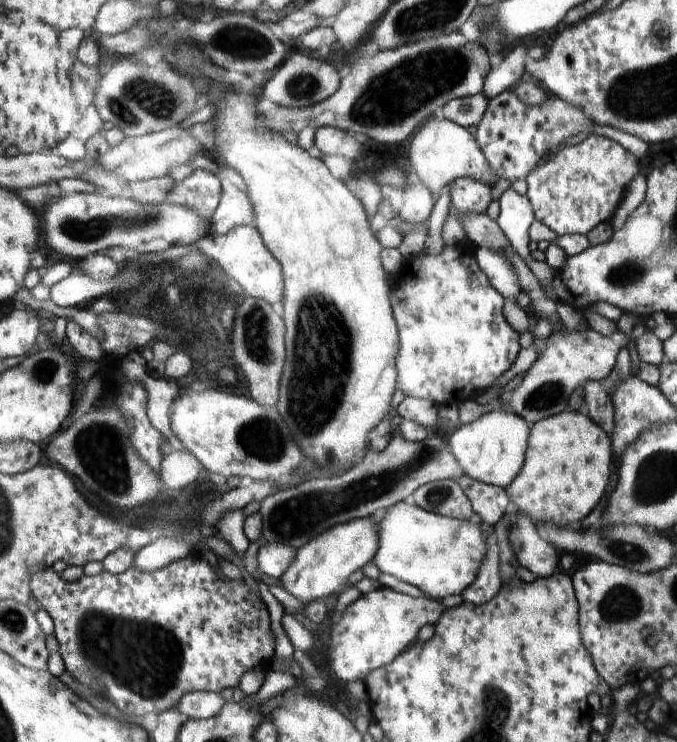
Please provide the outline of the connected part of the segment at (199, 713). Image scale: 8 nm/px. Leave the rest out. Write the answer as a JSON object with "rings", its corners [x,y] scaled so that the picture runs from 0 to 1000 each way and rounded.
{"rings":[[[287,931],[276,933],[270,937],[270,941],[264,943],[264,949],[260,956],[269,962],[275,962],[278,969],[287,968],[304,969],[316,968],[325,962],[328,951],[331,951],[332,943],[325,934],[304,933],[304,931]]]}

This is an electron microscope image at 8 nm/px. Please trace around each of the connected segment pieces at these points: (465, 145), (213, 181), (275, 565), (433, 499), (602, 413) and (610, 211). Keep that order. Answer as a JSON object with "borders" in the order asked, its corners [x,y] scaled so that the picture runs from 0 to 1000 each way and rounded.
{"borders":[[[[641,159],[632,162],[632,167],[626,167],[620,178],[606,189],[606,213],[609,213],[609,221],[614,216],[617,240],[682,240],[688,237],[688,240],[706,240],[718,248],[725,248],[727,240],[731,240],[702,183],[691,177],[690,171],[665,164],[665,162],[641,162]]],[[[291,229],[284,232],[275,243],[260,245],[254,256],[248,259],[251,272],[263,272],[278,280],[290,280],[301,291],[318,288],[322,272],[325,272],[325,245],[316,235],[306,229]]],[[[393,732],[381,743],[383,768],[394,779],[411,780],[434,757],[437,741],[425,735]]],[[[650,646],[625,652],[613,662],[614,682],[677,701],[702,698],[694,674],[672,646]]],[[[883,513],[863,518],[861,554],[880,571],[888,573],[903,588],[907,582],[907,547],[901,532]]],[[[874,181],[849,195],[830,199],[820,210],[809,213],[808,218],[798,221],[775,243],[778,248],[778,265],[783,271],[790,296],[812,307],[823,318],[867,317],[874,307],[888,299],[907,294],[910,278],[920,272],[926,252],[944,236],[944,214],[928,205],[917,194],[901,186]]]]}

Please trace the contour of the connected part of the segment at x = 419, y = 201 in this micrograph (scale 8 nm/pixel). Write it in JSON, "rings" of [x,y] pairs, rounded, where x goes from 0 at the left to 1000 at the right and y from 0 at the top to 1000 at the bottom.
{"rings":[[[612,243],[597,255],[597,278],[588,288],[589,296],[606,302],[631,298],[643,272],[640,260],[620,243]]]}

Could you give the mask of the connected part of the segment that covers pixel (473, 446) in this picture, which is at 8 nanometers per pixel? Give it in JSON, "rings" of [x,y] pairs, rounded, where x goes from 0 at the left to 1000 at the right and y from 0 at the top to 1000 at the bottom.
{"rings":[[[749,551],[725,553],[700,570],[678,571],[677,578],[663,584],[660,592],[685,640],[744,659],[753,655],[773,633],[784,580],[765,557]]]}

